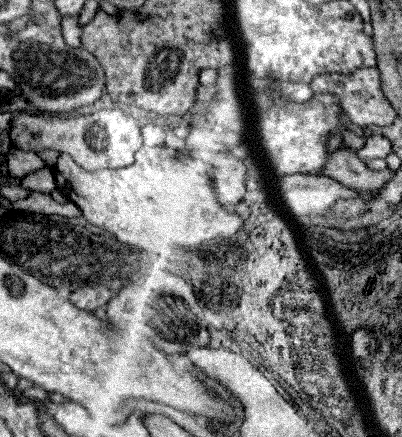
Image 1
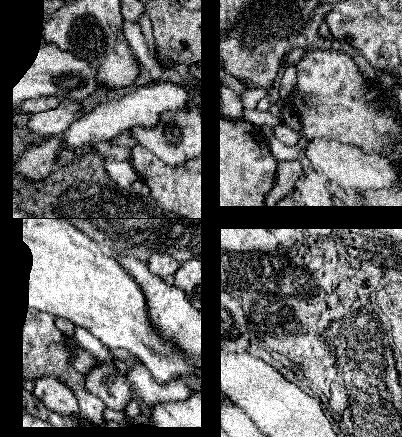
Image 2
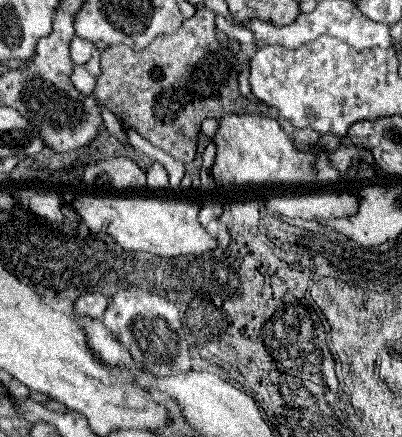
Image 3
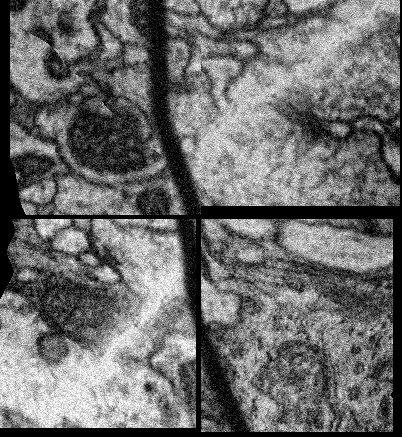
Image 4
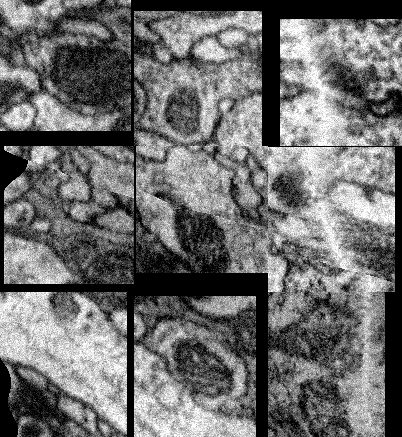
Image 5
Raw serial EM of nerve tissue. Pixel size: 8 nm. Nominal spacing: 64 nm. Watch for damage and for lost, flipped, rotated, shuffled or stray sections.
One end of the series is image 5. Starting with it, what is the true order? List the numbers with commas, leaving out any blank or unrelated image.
5, 4, 1, 3, 2

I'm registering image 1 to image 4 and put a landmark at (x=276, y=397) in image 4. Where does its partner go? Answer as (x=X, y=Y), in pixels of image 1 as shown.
(x=288, y=315)

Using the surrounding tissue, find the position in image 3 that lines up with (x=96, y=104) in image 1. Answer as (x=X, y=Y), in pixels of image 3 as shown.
(x=102, y=146)

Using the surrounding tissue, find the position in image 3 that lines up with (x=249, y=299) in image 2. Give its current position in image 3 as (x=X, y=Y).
(x=181, y=305)

